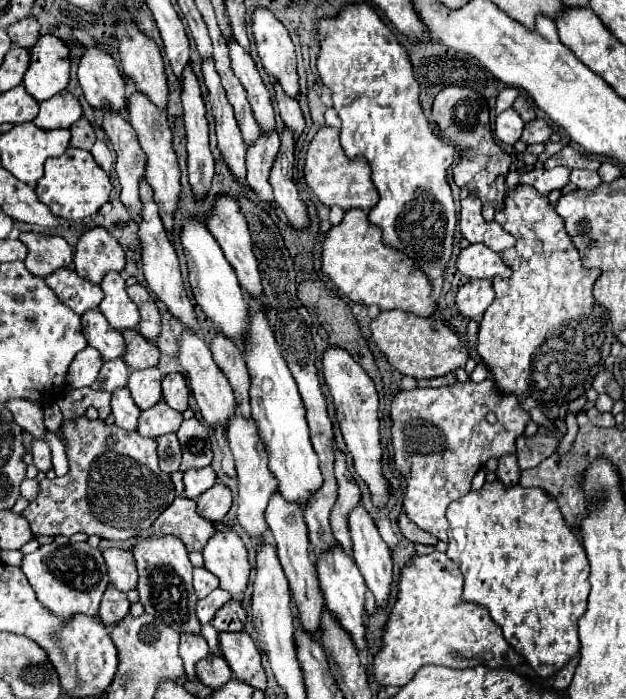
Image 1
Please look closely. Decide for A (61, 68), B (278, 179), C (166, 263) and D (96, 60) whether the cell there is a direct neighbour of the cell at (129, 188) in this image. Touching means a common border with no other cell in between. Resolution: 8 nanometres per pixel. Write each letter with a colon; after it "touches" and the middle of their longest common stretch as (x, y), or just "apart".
A: apart
B: apart
C: touches (139, 198)
D: touches (115, 110)

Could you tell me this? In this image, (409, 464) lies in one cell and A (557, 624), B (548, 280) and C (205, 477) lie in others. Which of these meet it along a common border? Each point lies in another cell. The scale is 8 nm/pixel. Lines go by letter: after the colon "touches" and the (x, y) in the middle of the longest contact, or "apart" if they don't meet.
A: touches (446, 515)
B: touches (508, 394)
C: apart

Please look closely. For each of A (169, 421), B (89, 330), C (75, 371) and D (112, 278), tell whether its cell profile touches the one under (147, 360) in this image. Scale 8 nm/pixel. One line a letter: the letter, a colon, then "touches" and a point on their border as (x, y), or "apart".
A: apart
B: touches (124, 343)
C: apart
D: touches (128, 328)

